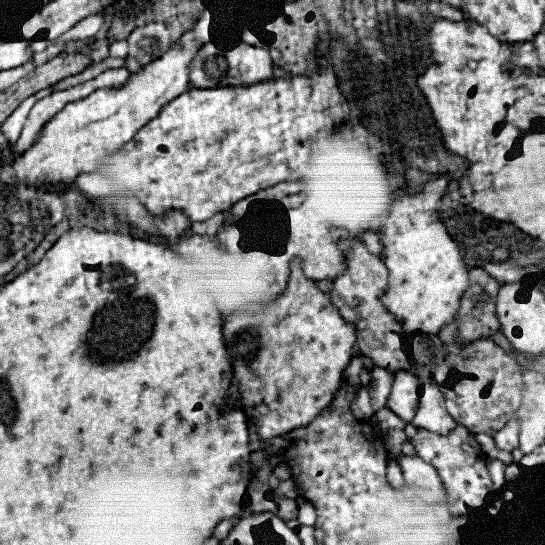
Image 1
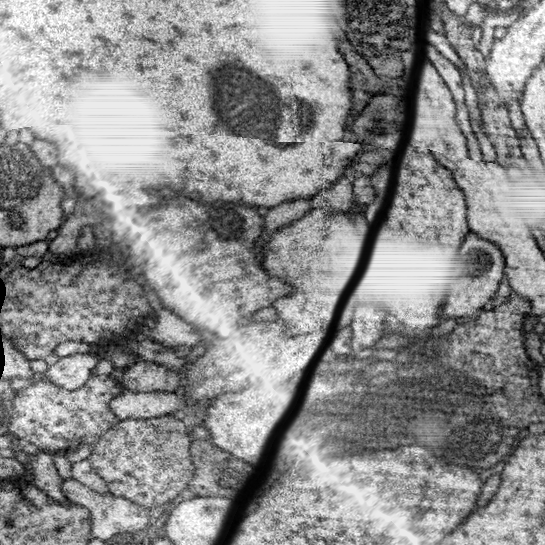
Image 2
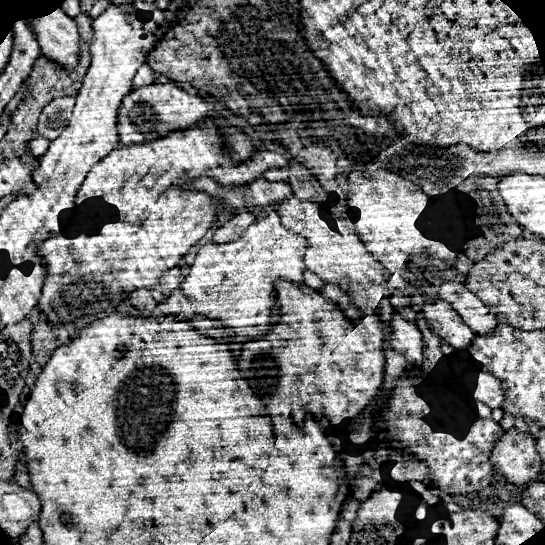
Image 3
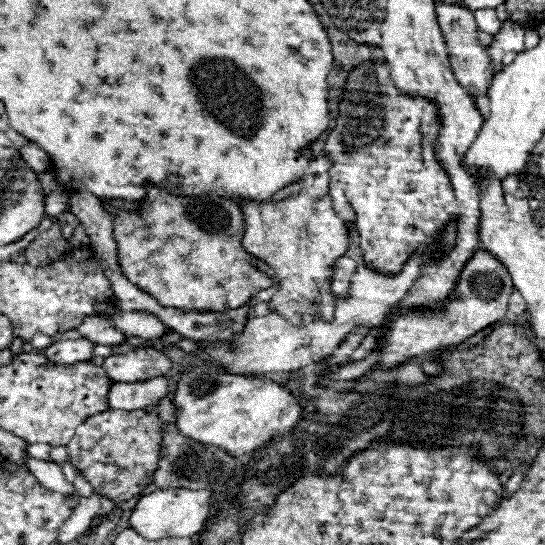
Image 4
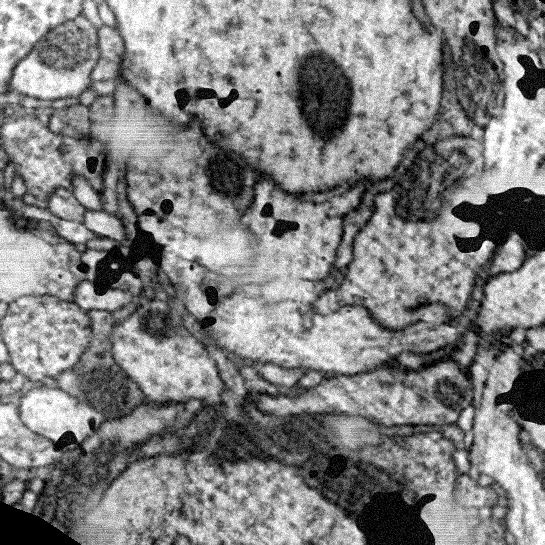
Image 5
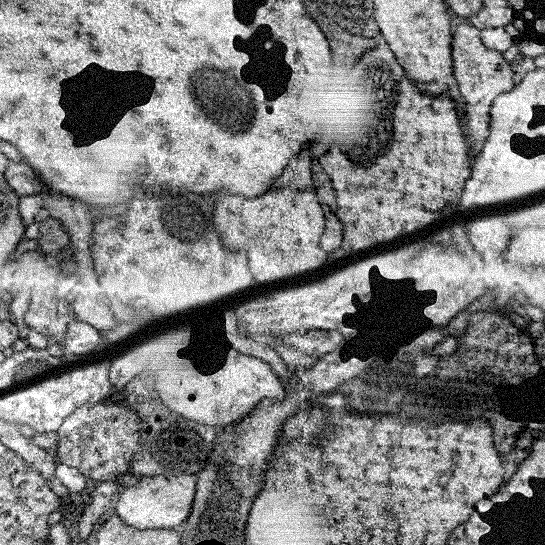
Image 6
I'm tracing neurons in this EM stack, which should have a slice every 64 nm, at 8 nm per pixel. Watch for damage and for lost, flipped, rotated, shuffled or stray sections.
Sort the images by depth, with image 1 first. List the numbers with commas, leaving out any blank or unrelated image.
1, 2, 3, 4, 5, 6

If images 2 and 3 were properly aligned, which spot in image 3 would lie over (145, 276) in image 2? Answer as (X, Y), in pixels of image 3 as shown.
(375, 389)

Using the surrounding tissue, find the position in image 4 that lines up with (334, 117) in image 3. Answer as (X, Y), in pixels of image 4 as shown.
(372, 431)

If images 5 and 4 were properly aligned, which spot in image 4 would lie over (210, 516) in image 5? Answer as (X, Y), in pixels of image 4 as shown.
(348, 518)

